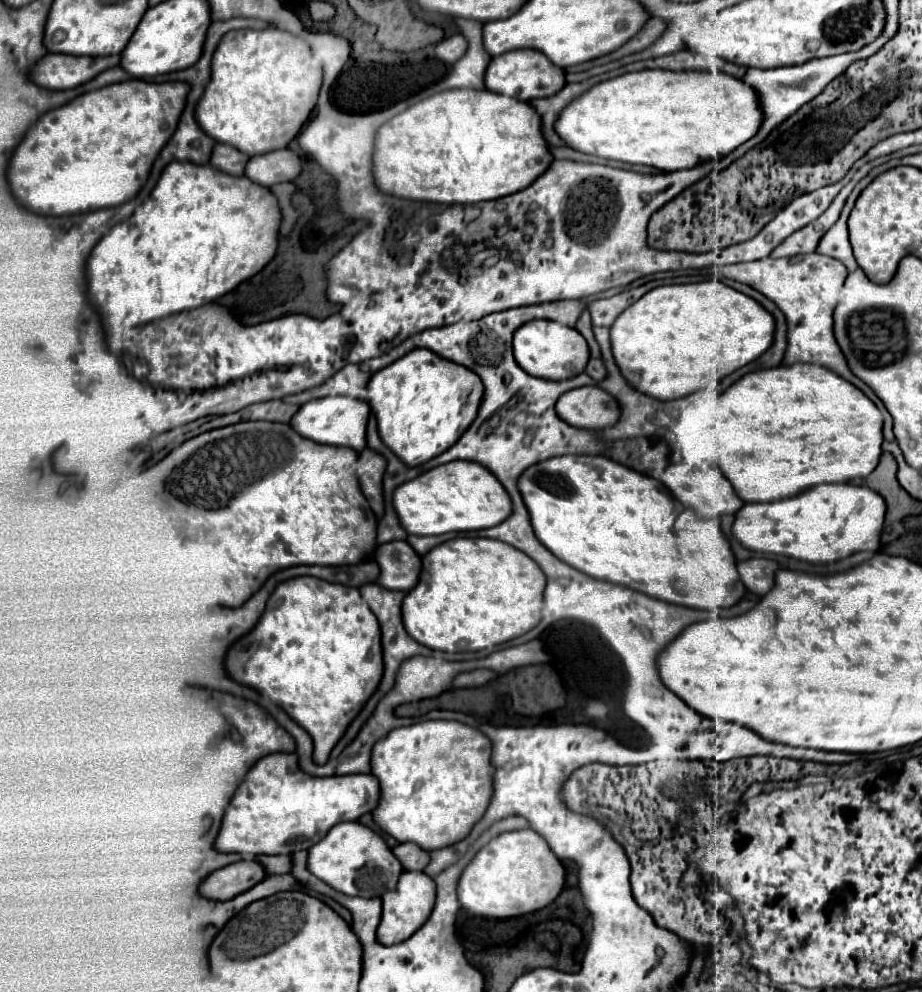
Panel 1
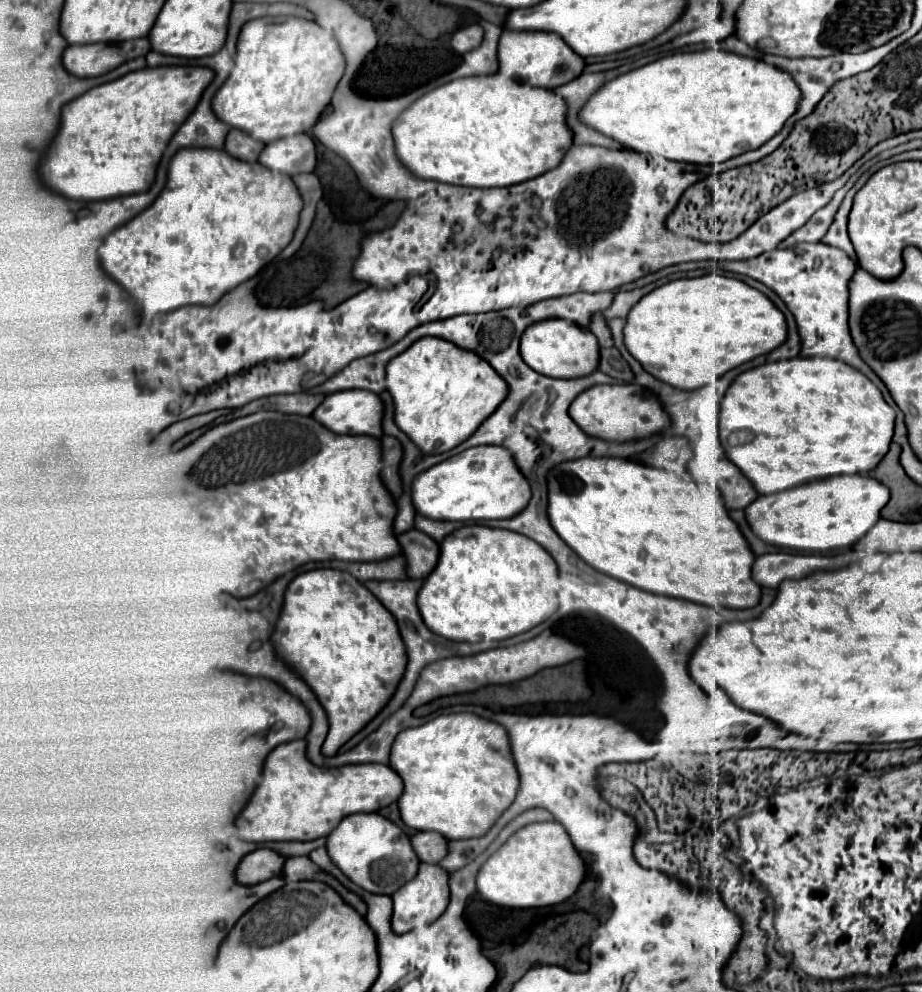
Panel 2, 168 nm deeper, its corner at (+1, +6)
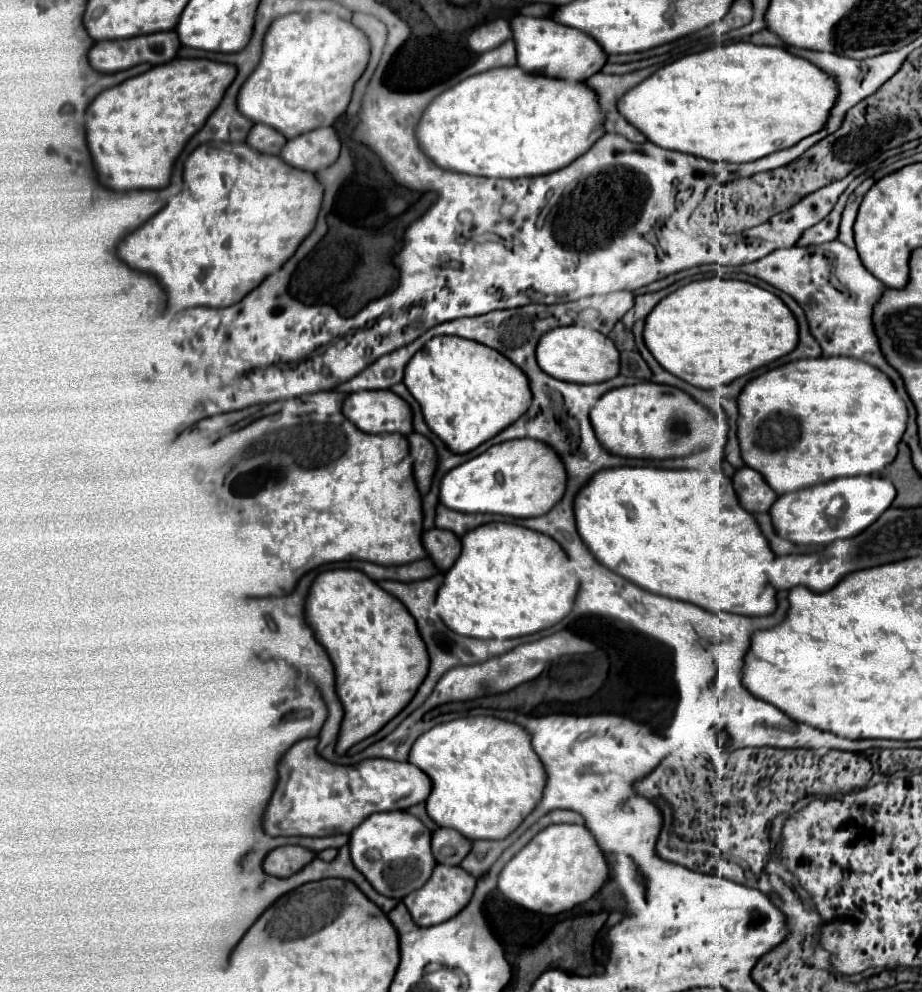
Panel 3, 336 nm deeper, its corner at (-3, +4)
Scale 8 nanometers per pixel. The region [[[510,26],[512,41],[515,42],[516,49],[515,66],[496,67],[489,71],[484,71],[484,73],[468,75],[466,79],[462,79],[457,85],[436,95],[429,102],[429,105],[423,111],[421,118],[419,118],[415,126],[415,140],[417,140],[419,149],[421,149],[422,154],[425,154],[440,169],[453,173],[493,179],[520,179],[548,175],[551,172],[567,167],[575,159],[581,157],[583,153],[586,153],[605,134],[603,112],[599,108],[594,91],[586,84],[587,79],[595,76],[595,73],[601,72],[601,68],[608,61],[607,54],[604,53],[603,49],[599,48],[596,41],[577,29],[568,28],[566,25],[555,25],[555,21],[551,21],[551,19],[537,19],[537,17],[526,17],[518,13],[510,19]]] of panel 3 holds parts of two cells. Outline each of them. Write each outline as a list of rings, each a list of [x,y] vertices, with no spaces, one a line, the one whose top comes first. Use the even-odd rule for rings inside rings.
[[[515,14],[510,19],[512,41],[515,42],[516,64],[526,73],[550,79],[586,82],[608,61],[608,56],[592,37],[566,25],[555,25],[551,19],[537,19]]]
[[[515,64],[468,75],[436,95],[414,134],[422,154],[440,169],[475,177],[520,179],[567,167],[605,130],[603,112],[586,82],[532,75]]]

